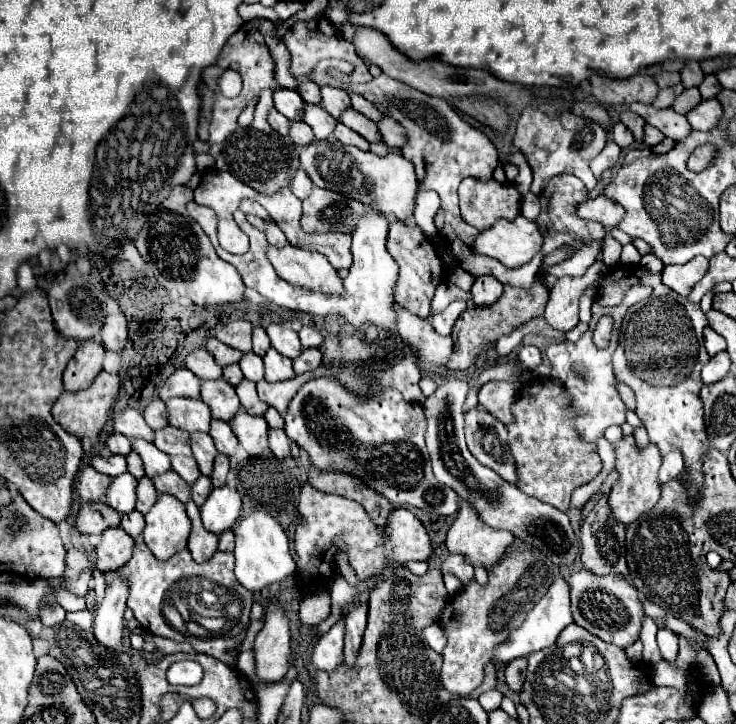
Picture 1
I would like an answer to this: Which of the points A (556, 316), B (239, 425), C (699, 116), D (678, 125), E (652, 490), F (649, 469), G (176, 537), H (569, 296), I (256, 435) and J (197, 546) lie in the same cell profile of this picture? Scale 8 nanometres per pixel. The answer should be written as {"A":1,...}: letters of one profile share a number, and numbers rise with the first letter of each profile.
{"A":1,"B":2,"C":3,"D":4,"E":5,"F":5,"G":6,"H":1,"I":2,"J":7}

